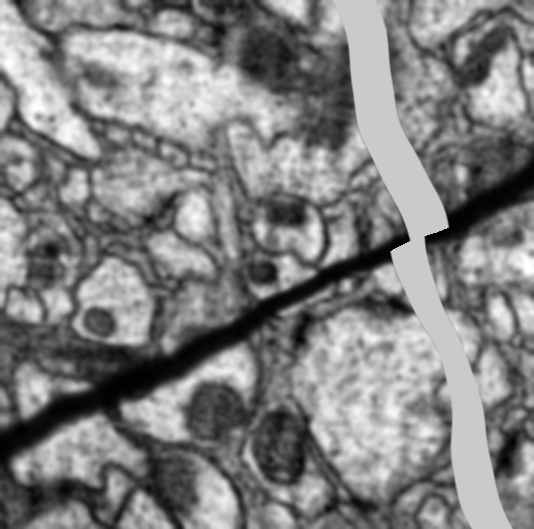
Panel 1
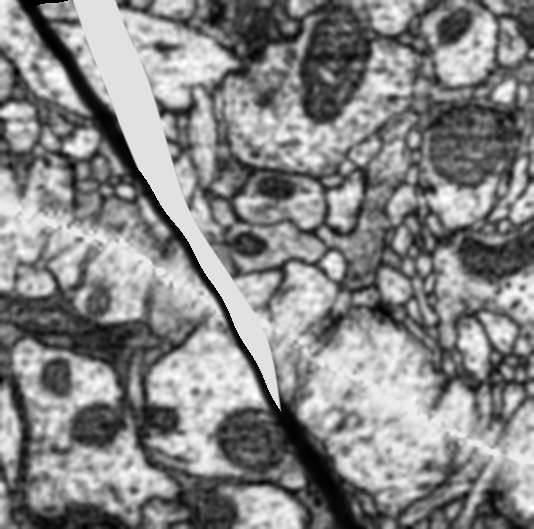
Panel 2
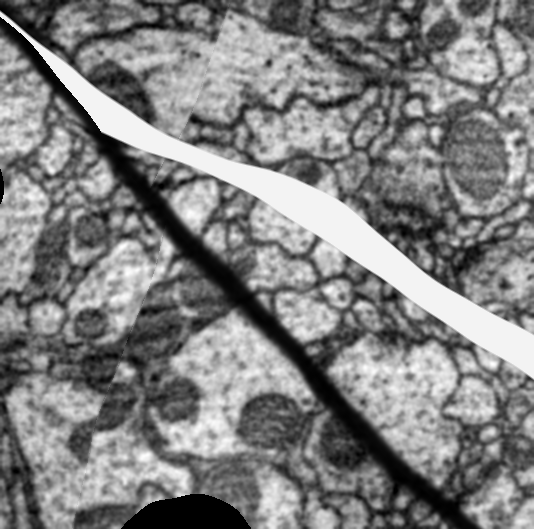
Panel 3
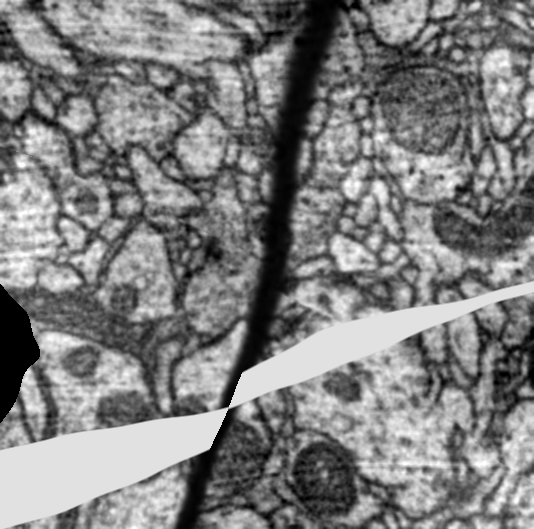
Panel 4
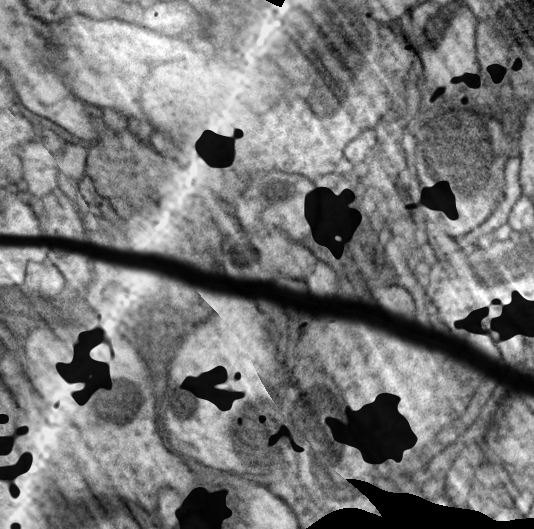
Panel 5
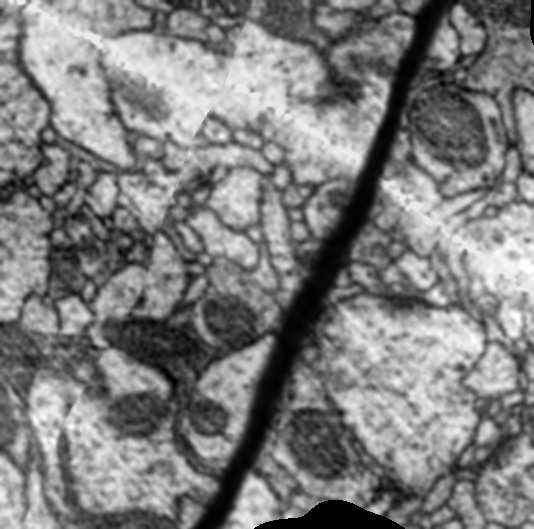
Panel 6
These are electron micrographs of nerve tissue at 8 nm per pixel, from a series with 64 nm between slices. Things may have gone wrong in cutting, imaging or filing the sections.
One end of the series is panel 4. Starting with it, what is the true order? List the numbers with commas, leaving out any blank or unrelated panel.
4, 2, 5, 1, 6, 3

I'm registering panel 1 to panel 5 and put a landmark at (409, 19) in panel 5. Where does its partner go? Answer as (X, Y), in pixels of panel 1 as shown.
(453, 48)

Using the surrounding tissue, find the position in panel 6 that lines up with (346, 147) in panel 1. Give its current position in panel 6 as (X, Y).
(369, 108)

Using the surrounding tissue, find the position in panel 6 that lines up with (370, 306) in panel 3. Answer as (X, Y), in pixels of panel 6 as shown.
(373, 272)

